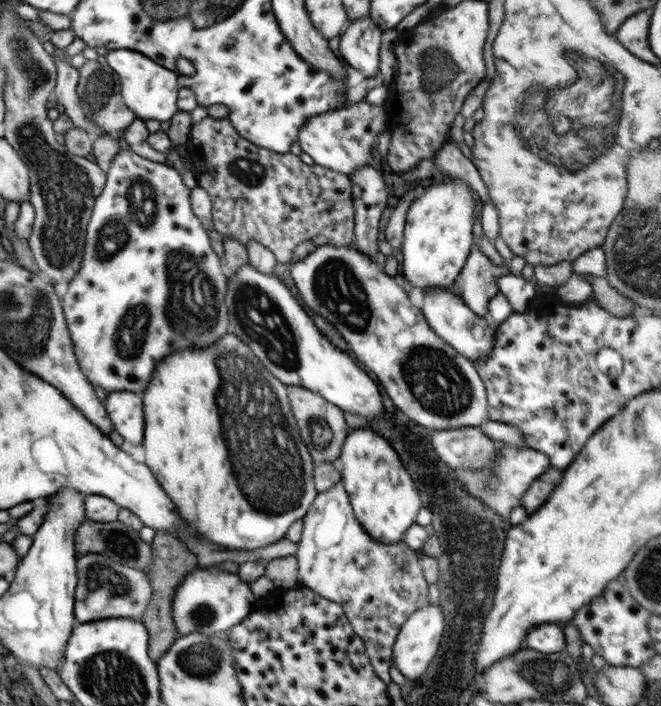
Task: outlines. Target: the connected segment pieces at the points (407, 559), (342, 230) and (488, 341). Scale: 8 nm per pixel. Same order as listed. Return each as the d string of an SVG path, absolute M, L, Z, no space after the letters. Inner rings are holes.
M342 481L330 490L317 494L313 505L303 518L301 539L297 542L298 581L301 586L313 590L318 596L342 605L353 631L361 637L376 676L387 685L393 646L406 619L428 602L428 582L424 579L421 553L410 548L403 540L397 543L381 543L362 528L355 517L348 493Z
M210 116L199 120L191 125L190 129L190 142L194 146L194 152L203 158L201 162L194 164L194 170L196 170L197 184L202 187L209 194L212 205L213 227L219 232L220 235L239 240L245 248L250 241L257 240L262 246L269 248L276 257L277 262L282 264L288 264L292 261L293 250L301 242L310 241L314 244L320 245L334 244L334 245L351 245L352 238L354 238L355 232L355 208L353 198L351 196L351 178L346 174L340 174L334 172L328 168L324 168L318 164L308 165L305 164L298 155L294 155L290 151L284 154L280 154L271 151L267 148L262 148L252 144L249 140L246 140L243 136L238 134L238 131L233 127L230 117L224 117L221 119L214 119Z
M431 288L424 292L424 305L419 310L434 330L434 333L449 346L456 349L458 354L464 356L470 363L478 359L484 359L491 354L494 347L494 329L488 326L488 322L480 315L474 314L463 299L453 294L448 288Z

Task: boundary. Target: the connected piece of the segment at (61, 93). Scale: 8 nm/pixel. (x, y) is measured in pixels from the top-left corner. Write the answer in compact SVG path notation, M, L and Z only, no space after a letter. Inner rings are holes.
M52 49L54 64L57 68L57 83L54 89L55 101L60 103L65 113L71 118L76 127L85 130L93 138L103 137L101 130L89 116L85 115L77 95L77 84L79 81L79 70L70 63L65 50Z

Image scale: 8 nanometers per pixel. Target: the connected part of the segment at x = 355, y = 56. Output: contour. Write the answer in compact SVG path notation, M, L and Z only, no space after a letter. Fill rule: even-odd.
M370 16L348 22L340 34L339 53L365 78L378 74L381 34L381 28Z

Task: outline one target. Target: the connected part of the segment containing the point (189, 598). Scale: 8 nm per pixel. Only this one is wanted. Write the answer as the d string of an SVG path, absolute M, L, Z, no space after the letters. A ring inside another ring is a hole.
M216 566L200 567L177 586L173 598L173 621L177 637L191 632L212 636L228 632L240 624L252 611L257 598L249 584L235 574Z

